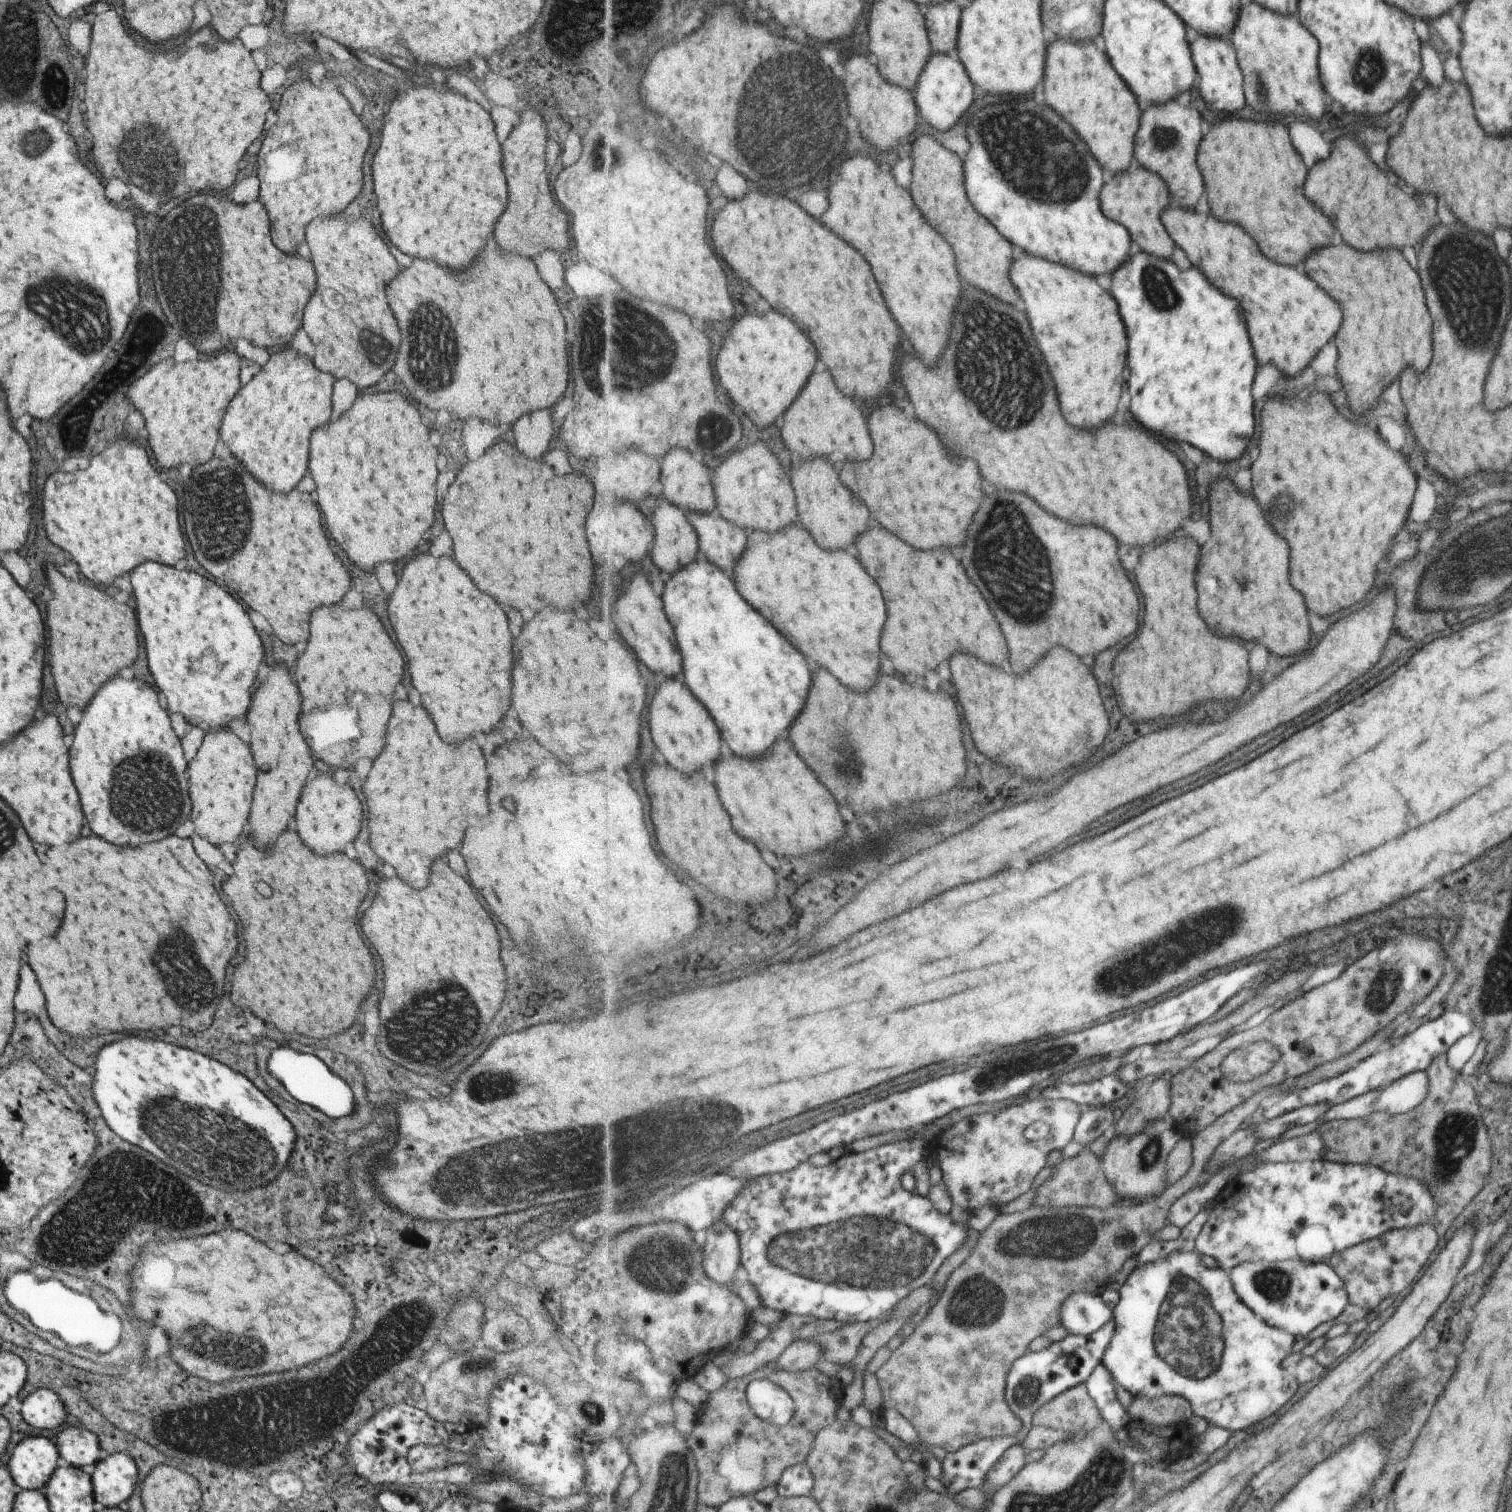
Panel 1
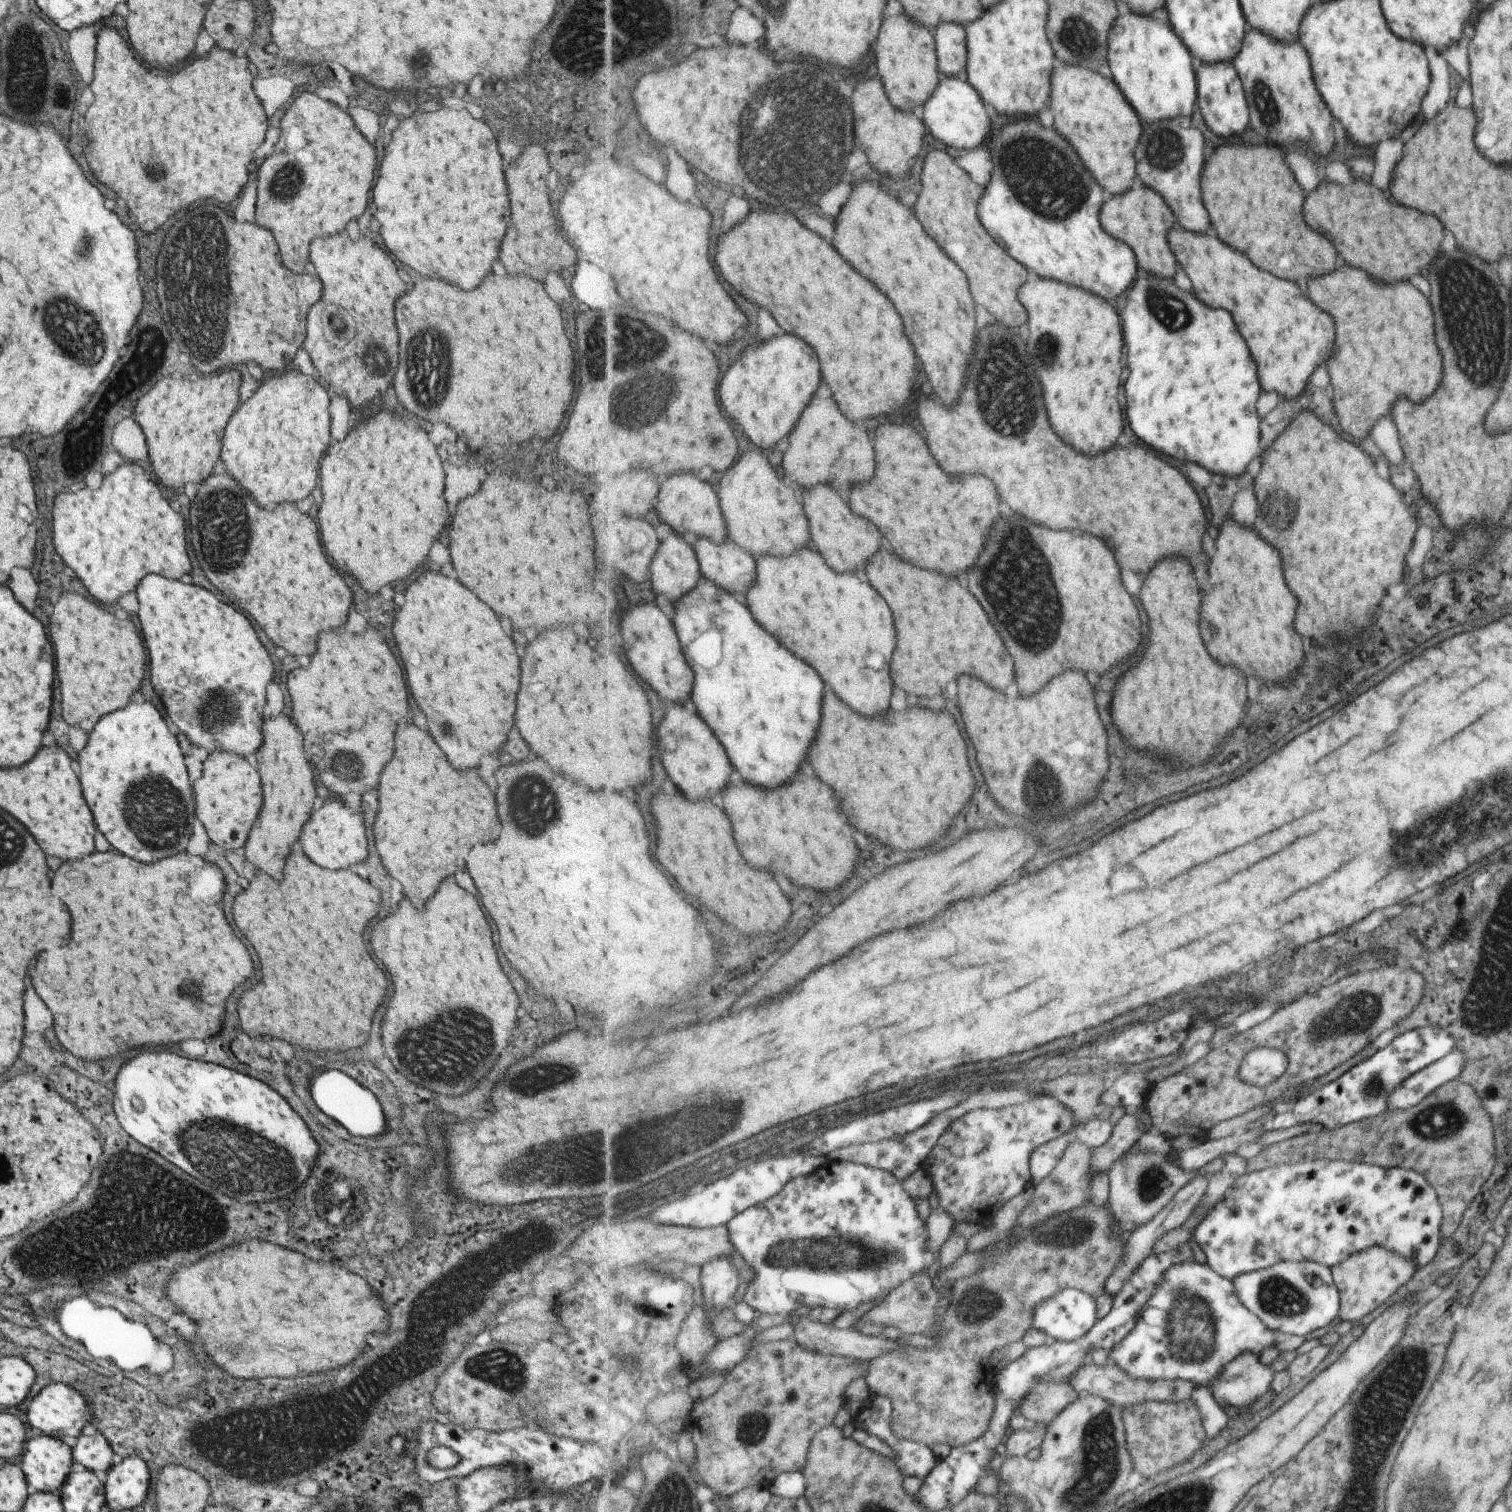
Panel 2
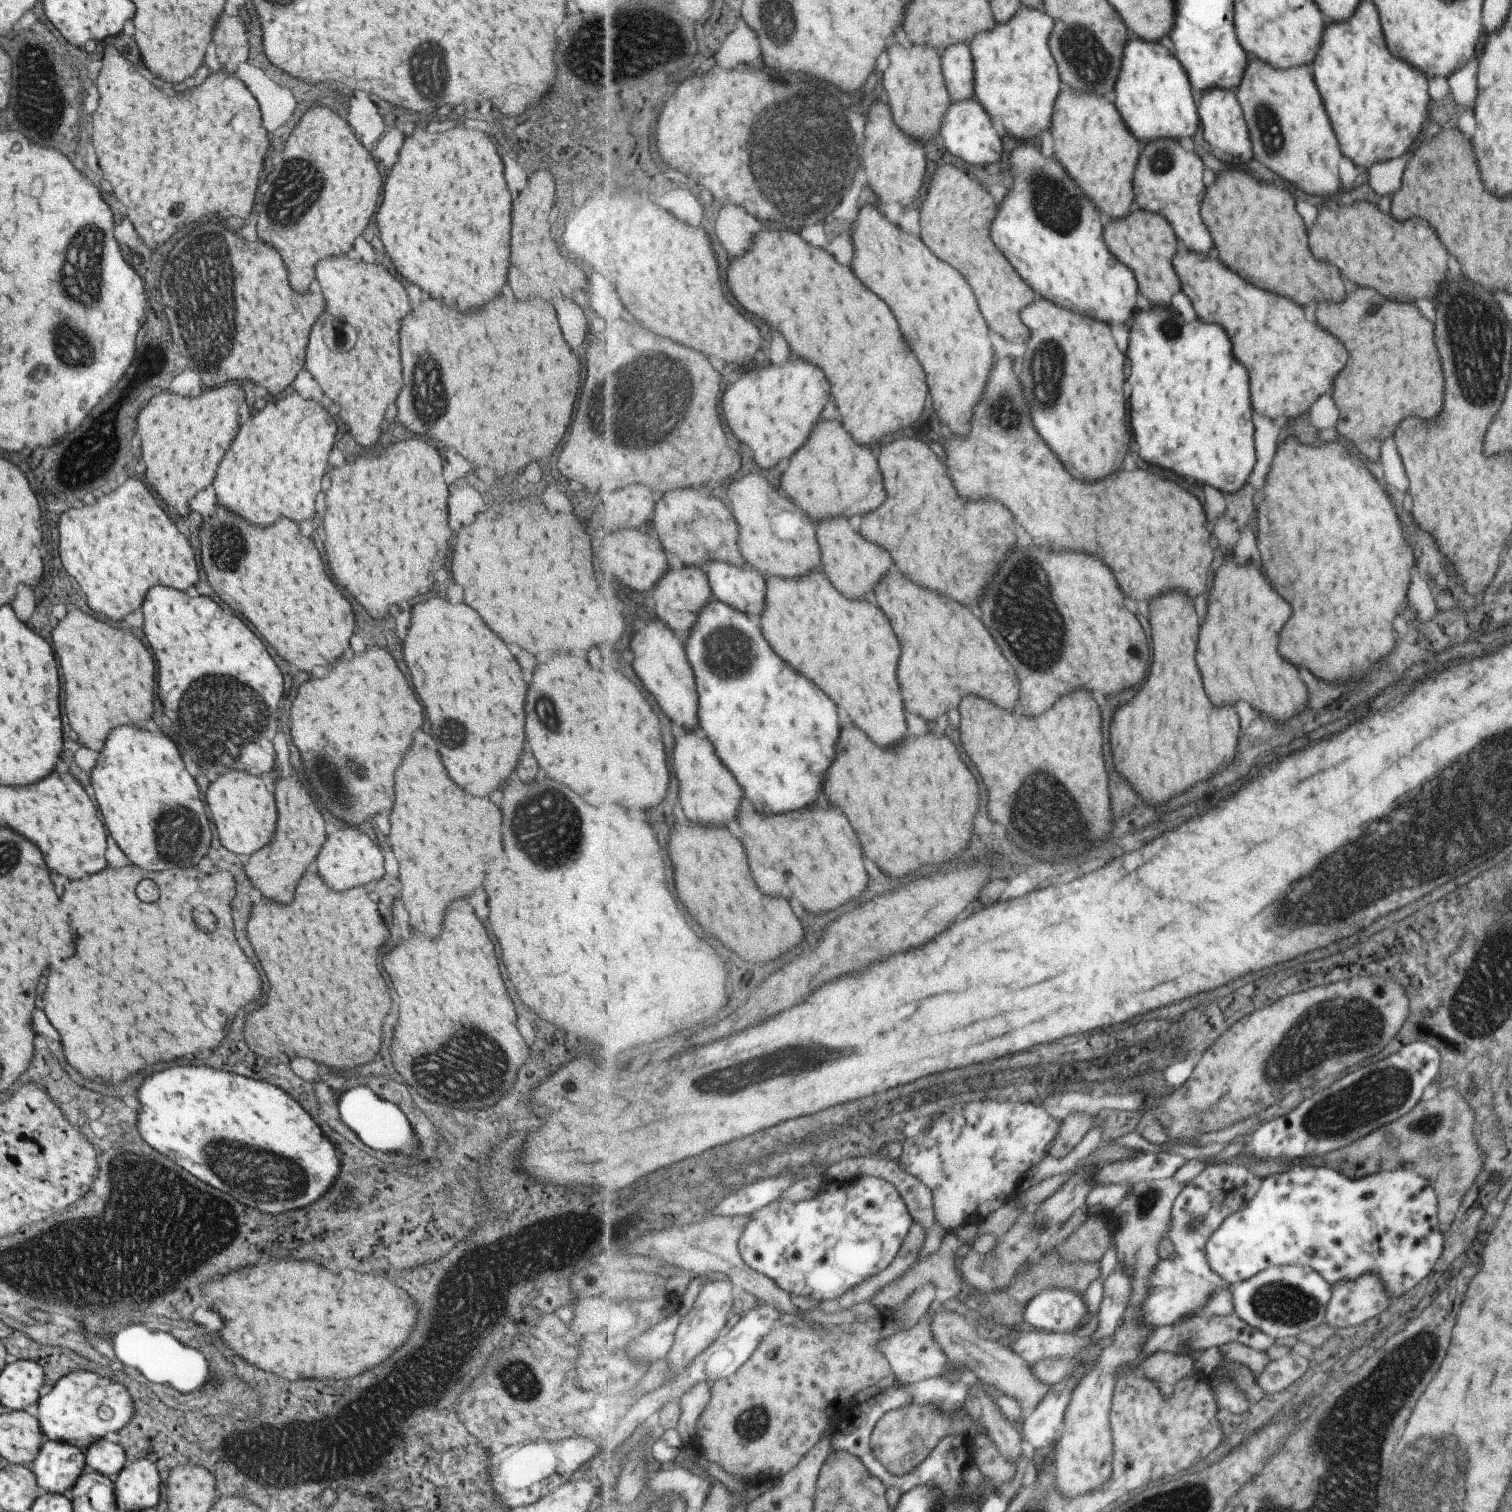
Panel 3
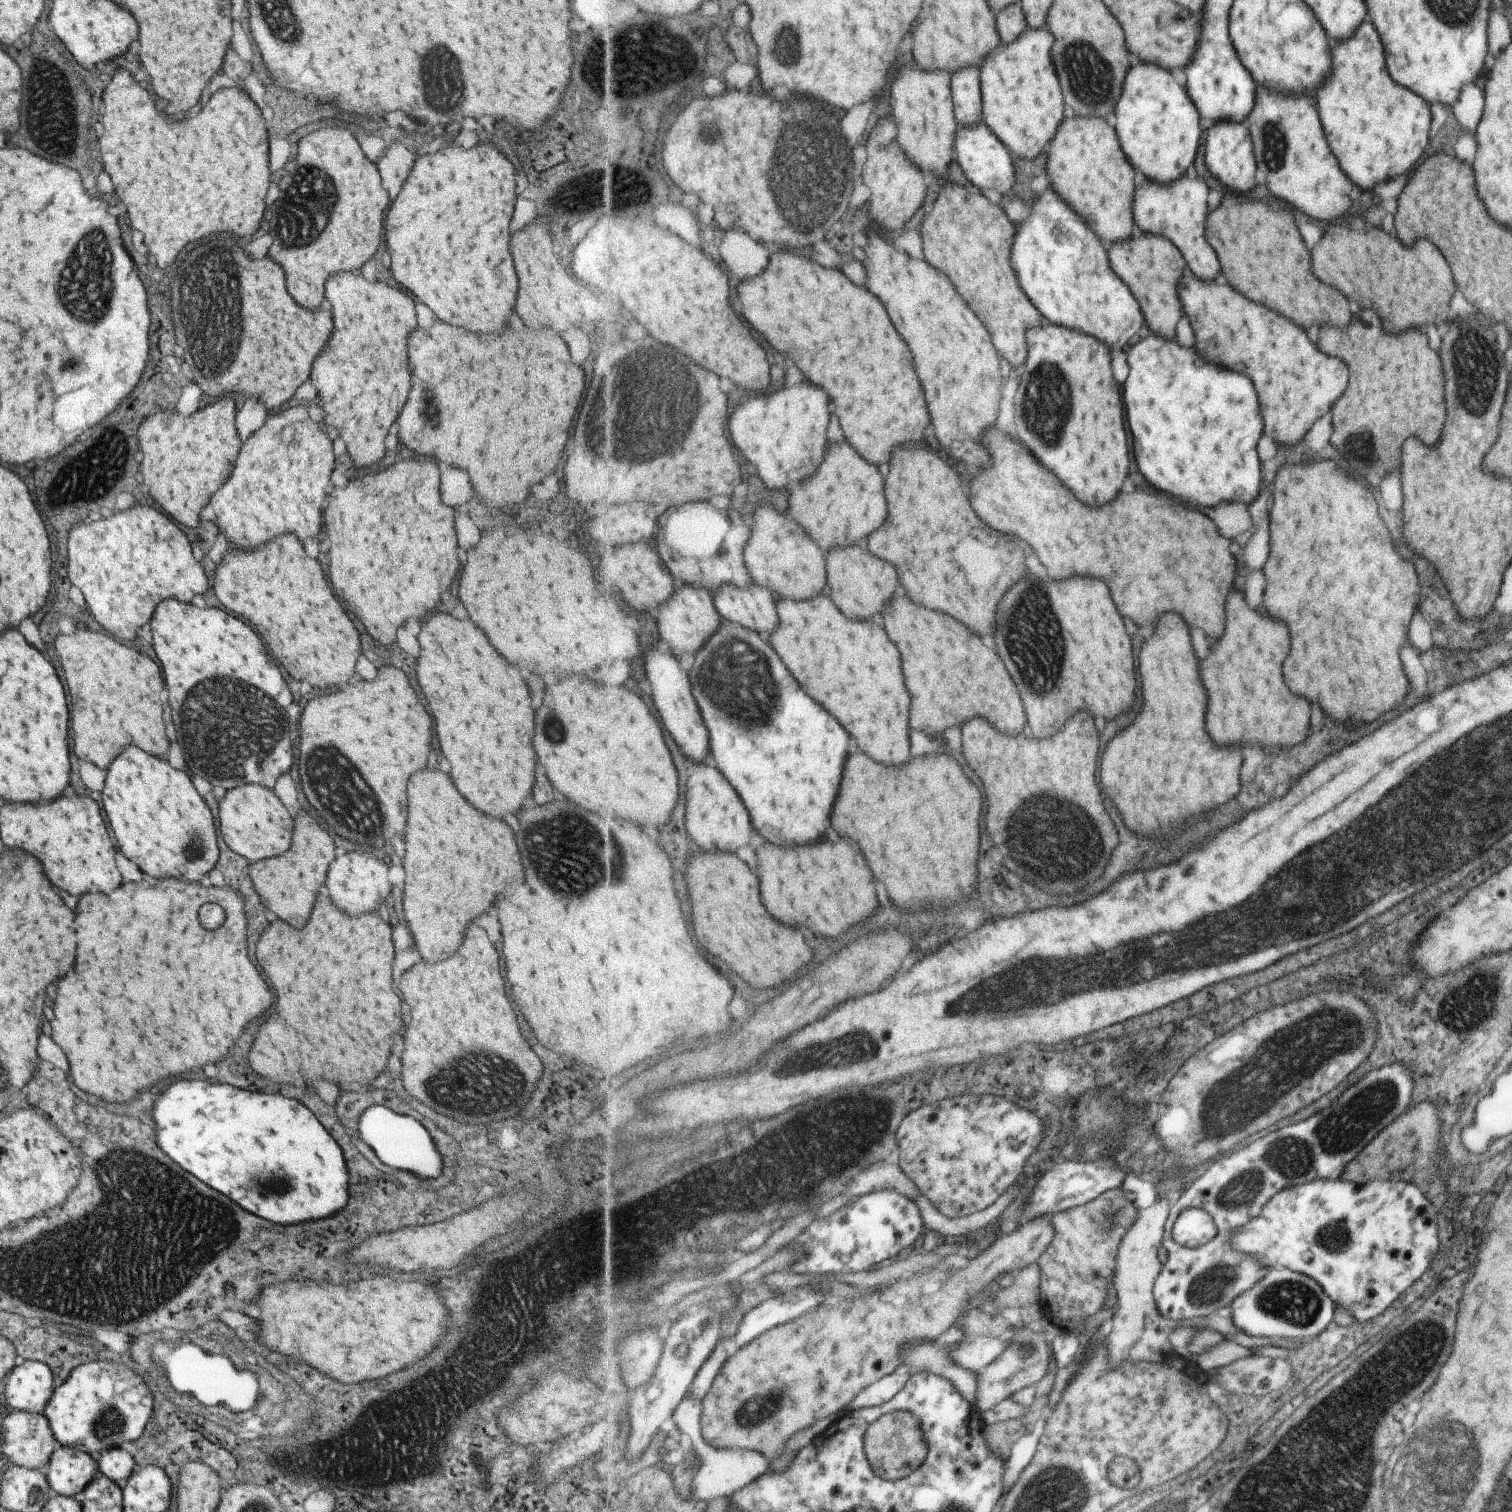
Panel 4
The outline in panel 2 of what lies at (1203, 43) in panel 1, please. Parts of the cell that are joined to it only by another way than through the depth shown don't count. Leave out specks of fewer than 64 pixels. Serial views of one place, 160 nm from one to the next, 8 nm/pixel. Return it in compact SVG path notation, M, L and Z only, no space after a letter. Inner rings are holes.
M1232 62L1199 64L1199 108L1207 124L1217 136L1245 134L1249 128L1249 104L1242 77Z

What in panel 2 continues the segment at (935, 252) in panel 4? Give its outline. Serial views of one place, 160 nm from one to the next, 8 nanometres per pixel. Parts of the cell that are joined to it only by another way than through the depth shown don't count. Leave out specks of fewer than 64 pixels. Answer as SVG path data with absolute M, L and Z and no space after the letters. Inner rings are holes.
M933 150L926 155L920 182L921 186L916 191L919 198L917 216L923 228L927 228L927 232L931 232L931 236L947 248L951 258L965 272L969 268L971 292L975 292L975 300L1009 328L1027 324L1025 306L1017 298L1020 288L1027 282L1027 267L1015 260L984 227L978 215L978 206L986 188L976 183L947 150Z

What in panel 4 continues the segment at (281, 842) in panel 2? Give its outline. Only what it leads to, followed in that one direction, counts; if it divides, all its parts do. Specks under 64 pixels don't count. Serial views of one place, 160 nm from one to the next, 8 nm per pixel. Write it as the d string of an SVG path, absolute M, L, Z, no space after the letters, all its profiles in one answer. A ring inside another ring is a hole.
M301 812L293 824L291 846L280 857L261 859L248 865L248 877L261 904L277 914L279 920L291 928L303 928L313 908L317 888L325 880L327 866L337 858L337 849L331 836L305 812ZM335 852L335 854L333 854Z

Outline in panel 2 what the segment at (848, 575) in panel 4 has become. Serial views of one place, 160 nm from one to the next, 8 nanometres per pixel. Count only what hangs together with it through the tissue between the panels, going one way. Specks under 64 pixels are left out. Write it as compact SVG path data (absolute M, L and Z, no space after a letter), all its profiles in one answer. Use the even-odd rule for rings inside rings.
M817 485L810 489L799 491L799 494L803 492L805 498L804 509L808 519L810 520L810 531L813 538L813 542L817 544L819 552L823 552L823 556L827 556L827 564L831 564L831 568L835 568L835 572L857 572L861 568L867 566L867 562L881 550L881 532L877 530L875 524L867 522L865 518L857 516L856 512L851 510L851 507L841 495L840 490L835 490L830 485Z

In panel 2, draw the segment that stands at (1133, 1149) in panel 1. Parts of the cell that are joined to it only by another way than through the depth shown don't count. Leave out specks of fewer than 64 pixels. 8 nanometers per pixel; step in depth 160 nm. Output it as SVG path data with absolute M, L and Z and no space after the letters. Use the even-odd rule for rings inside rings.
M1128 1152L1109 1170L1109 1204L1112 1214L1121 1228L1127 1232L1137 1230L1150 1223L1174 1198L1178 1192L1197 1178L1197 1174L1211 1175L1223 1168L1223 1160L1212 1160L1195 1173L1177 1168L1169 1162L1167 1152Z

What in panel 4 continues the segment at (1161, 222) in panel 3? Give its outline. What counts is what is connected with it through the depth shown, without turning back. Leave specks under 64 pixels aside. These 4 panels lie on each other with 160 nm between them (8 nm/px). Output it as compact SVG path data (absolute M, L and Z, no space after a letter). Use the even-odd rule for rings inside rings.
M1145 233L1135 242L1129 240L1111 245L1110 263L1139 301L1151 332L1176 340L1178 324L1185 314L1180 289L1187 264L1182 252L1166 236L1154 233Z

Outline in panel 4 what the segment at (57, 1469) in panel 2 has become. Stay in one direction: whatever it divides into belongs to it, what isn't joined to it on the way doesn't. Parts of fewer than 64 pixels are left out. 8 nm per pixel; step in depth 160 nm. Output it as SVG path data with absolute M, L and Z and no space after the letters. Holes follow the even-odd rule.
M57 1445L46 1462L47 1482L54 1494L74 1497L99 1474L95 1458L83 1451Z

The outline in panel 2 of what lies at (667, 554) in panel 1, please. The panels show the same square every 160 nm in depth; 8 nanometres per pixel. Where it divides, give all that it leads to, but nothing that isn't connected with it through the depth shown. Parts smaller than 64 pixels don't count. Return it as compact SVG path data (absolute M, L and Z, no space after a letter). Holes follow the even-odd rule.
M672 530L662 542L656 556L650 566L652 589L656 596L665 596L669 604L675 608L675 605L703 579L698 553L687 538Z

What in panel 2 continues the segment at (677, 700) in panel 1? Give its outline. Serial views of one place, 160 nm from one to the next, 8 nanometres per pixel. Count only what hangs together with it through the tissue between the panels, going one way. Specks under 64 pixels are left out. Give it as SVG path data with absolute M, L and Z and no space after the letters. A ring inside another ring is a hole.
M673 704L659 728L659 750L663 764L673 782L689 800L707 800L715 792L725 790L731 782L729 778L733 774L733 764L717 738L698 711L691 712L679 704Z

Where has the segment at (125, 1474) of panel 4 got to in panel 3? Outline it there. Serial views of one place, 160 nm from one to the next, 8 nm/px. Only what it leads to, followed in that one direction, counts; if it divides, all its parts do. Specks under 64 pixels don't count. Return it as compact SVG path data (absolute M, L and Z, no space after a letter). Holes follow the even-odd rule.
M103 1438L92 1441L87 1446L87 1450L83 1456L88 1468L112 1479L123 1468L123 1463L125 1462L121 1446L108 1442Z

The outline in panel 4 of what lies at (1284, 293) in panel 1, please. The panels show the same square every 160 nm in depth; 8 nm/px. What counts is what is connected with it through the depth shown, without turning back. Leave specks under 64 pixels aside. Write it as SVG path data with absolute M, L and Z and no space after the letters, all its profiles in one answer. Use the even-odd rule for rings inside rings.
M1189 268L1184 272L1180 291L1184 312L1197 334L1199 352L1207 360L1215 360L1215 364L1223 364L1223 368L1243 372L1255 380L1267 420L1265 434L1275 444L1297 444L1313 422L1343 394L1349 382L1345 364L1317 352L1295 324L1251 302L1229 284L1219 286L1195 278Z

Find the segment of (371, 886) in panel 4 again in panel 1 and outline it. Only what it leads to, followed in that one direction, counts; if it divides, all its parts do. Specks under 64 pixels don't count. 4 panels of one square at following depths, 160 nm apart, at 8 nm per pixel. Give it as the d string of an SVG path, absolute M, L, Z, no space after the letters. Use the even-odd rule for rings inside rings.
M312 774L307 779L306 784L298 798L297 812L295 812L295 830L301 842L319 856L327 856L333 852L343 852L343 846L349 844L361 824L361 806L353 790L343 784L339 786L333 782L333 778L327 774Z

